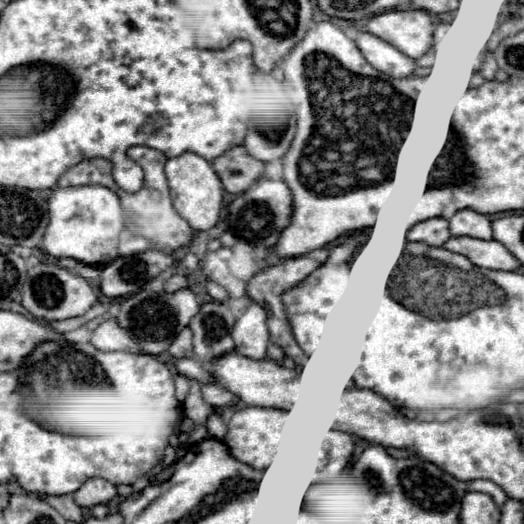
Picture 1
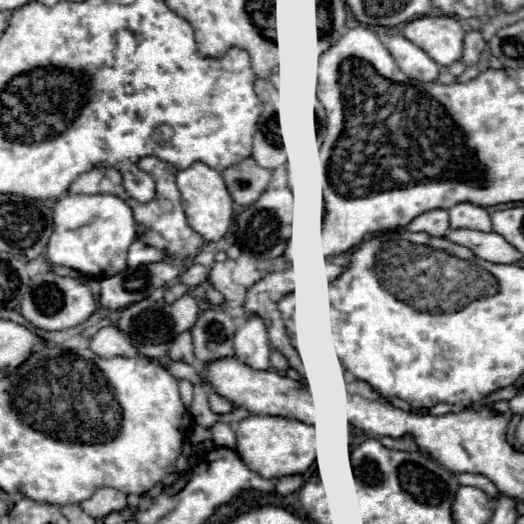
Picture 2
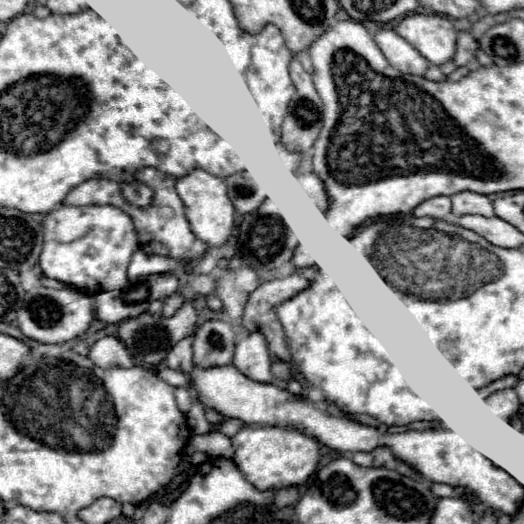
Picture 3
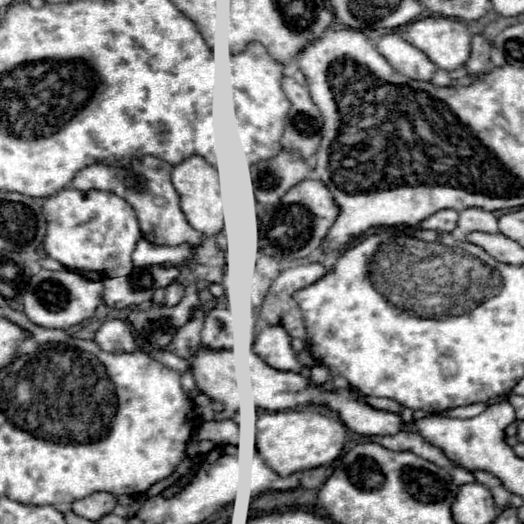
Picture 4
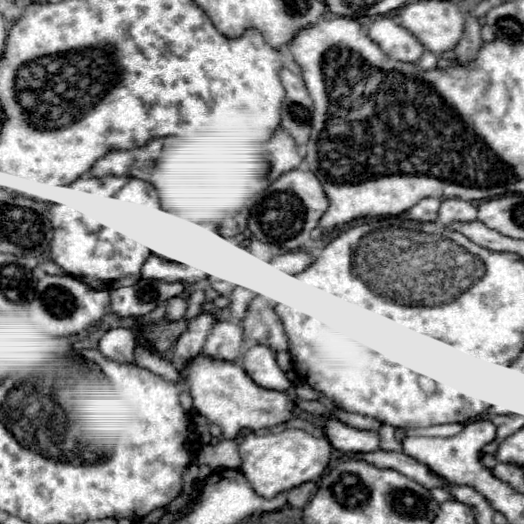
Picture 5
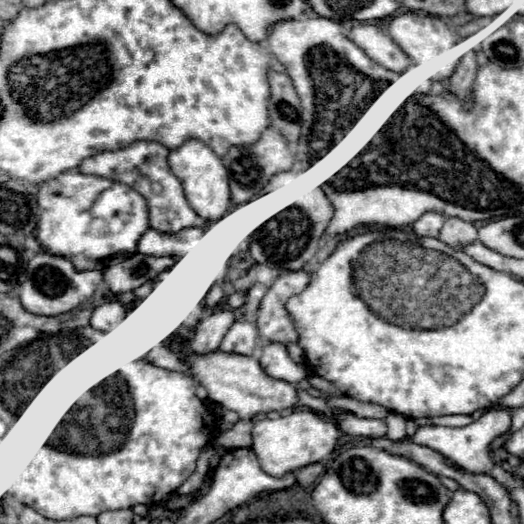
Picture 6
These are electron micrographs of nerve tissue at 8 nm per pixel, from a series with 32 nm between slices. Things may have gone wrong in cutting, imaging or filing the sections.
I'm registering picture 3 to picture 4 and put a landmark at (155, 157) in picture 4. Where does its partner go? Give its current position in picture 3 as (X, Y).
(156, 169)

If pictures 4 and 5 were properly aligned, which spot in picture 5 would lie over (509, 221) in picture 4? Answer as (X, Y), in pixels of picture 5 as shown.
(489, 209)

